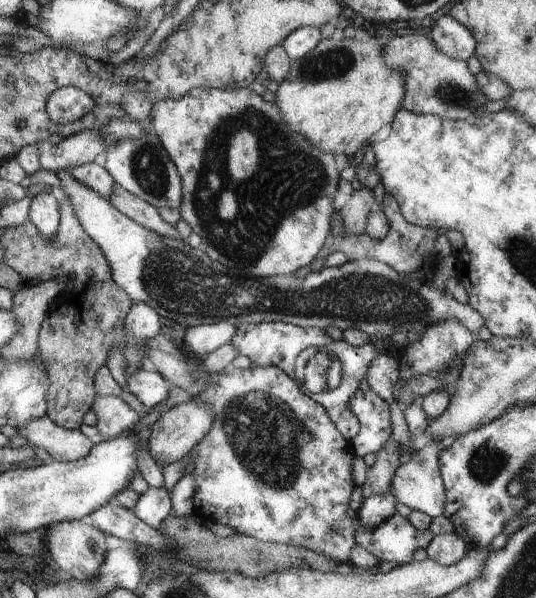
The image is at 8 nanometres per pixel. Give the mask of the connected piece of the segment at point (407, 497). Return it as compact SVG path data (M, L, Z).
M449 438L446 441L429 439L423 449L413 452L405 465L400 464L391 479L390 486L393 488L393 497L397 499L398 503L403 503L412 510L419 510L432 519L442 515L445 507L445 487L440 474L440 455L441 451L455 440L455 438Z

